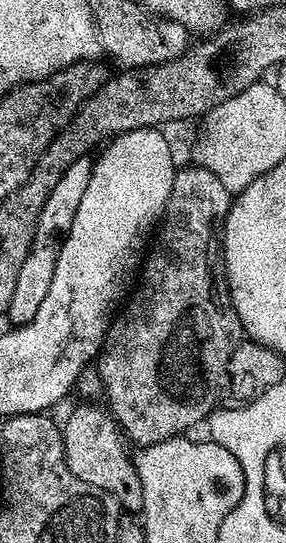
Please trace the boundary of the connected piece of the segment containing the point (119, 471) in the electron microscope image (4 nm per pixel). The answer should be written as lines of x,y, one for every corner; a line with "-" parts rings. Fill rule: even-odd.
80,402
76,409
68,416
68,421
63,421
62,431
64,433
64,457
66,466
70,466
70,474
82,478
82,482
90,482
90,486
98,486
98,490
108,492
120,503
121,509
136,514
142,509
142,478
138,478
136,461
130,449
129,441
126,439
121,427
116,422
115,416
107,407
99,408
96,402

